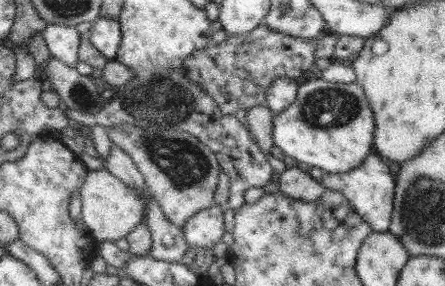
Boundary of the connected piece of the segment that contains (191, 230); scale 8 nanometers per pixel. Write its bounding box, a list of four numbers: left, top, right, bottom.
[183,205,225,249]

